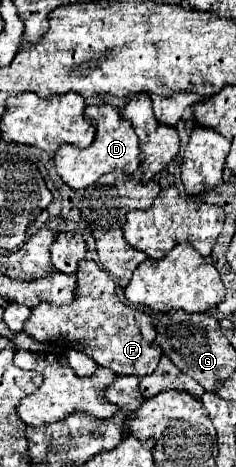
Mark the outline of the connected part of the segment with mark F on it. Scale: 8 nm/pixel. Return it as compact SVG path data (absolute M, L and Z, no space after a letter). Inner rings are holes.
M80 262L76 276L76 300L68 306L38 304L36 308L32 308L32 314L24 324L24 332L36 342L52 344L62 350L74 350L76 346L98 366L106 366L116 374L152 374L162 356L162 350L156 344L156 328L152 324L152 318L142 310L138 312L136 308L122 304L114 292L116 284L96 262Z

